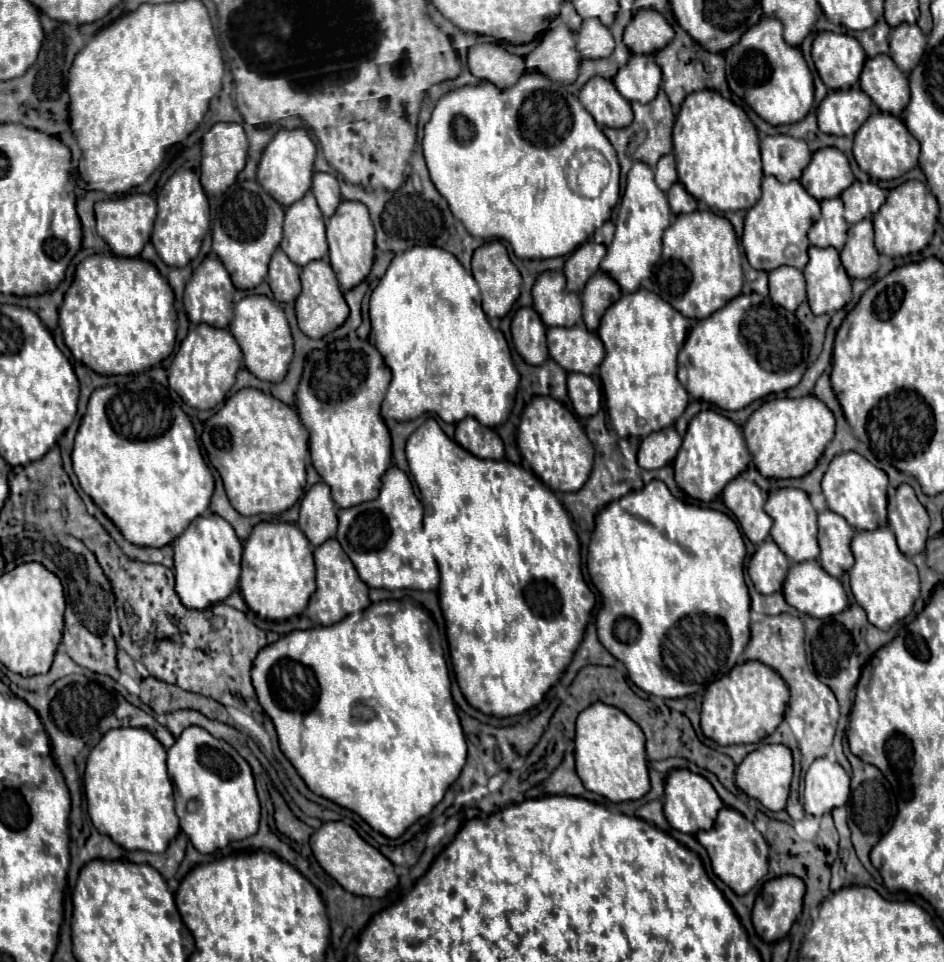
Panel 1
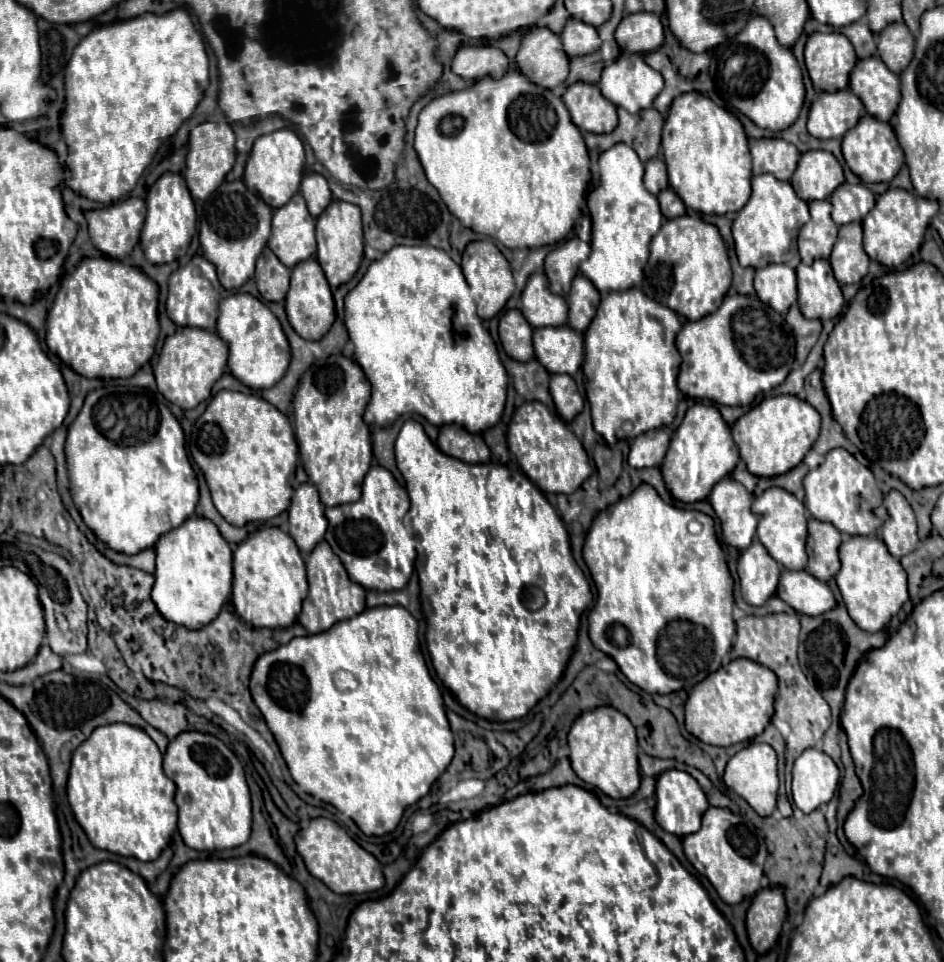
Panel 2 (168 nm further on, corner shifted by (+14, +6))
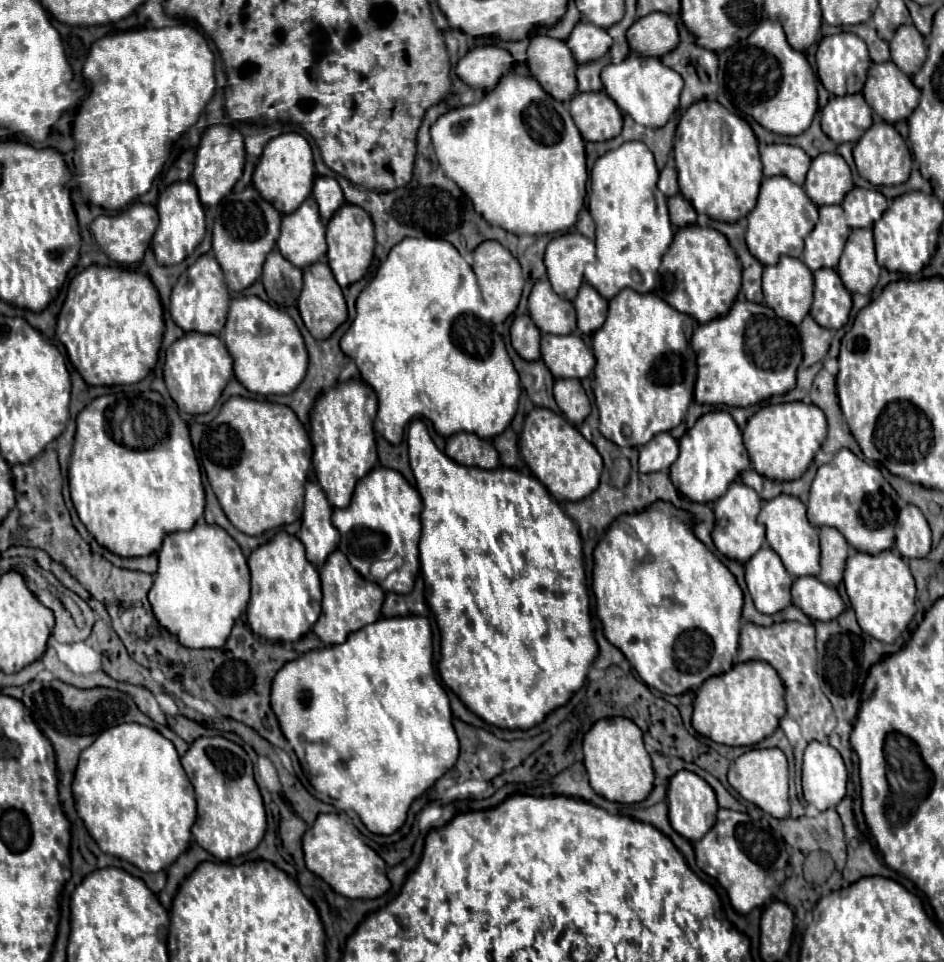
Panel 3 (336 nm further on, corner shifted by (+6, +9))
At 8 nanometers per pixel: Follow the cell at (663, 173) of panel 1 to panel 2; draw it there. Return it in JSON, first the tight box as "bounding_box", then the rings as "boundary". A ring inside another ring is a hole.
{"bounding_box":[644,158,668,194],"boundary":[[[652,158],[646,164],[646,174],[644,174],[644,186],[652,192],[658,194],[668,188],[668,176],[666,176],[666,164],[658,158]]]}

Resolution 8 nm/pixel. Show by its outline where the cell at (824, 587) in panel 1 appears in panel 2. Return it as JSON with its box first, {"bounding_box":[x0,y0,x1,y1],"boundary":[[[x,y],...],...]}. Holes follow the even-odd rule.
{"bounding_box":[776,570,836,616],"boundary":[[[784,570],[776,596],[806,616],[818,616],[836,606],[828,584],[810,576],[806,570]]]}

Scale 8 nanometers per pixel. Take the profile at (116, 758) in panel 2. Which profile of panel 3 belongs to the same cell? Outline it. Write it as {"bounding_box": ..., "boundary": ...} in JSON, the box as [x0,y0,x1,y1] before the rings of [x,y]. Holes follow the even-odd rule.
{"bounding_box":[72,723,196,873],"boundary":[[[120,723],[118,727],[106,729],[90,747],[80,753],[72,791],[80,819],[104,853],[126,859],[142,871],[156,873],[186,851],[190,827],[194,825],[196,815],[194,789],[182,771],[174,745],[168,739],[162,739],[158,731],[138,723]]]}

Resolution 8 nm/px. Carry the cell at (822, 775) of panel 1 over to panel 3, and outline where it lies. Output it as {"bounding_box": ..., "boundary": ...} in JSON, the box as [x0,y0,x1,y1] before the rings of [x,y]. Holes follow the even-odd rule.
{"bounding_box":[802,741,848,811],"boundary":[[[812,741],[804,751],[802,791],[818,811],[834,807],[846,795],[848,771],[844,759],[828,743]]]}

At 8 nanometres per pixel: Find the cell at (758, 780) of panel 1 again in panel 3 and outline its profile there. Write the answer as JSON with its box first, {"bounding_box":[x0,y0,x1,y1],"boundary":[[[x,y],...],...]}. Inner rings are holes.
{"bounding_box":[728,749,788,819],"boundary":[[[750,749],[734,761],[734,767],[728,771],[728,783],[738,791],[746,801],[756,803],[762,811],[770,813],[776,819],[788,817],[788,761],[786,755],[778,749]]]}

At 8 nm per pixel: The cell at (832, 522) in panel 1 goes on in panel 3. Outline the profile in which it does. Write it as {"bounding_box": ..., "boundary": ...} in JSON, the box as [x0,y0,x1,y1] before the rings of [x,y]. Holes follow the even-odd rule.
{"bounding_box":[818,527,848,587],"boundary":[[[820,527],[820,565],[822,571],[818,575],[818,579],[822,579],[822,583],[836,587],[842,581],[842,573],[844,573],[844,563],[848,557],[848,541],[844,539],[844,535],[834,529],[834,527]]]}

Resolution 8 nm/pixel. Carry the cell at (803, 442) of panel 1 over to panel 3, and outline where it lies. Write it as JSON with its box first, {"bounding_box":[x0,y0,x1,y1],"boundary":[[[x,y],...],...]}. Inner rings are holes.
{"bounding_box":[742,401,826,481],"boundary":[[[802,401],[766,405],[748,419],[742,435],[750,461],[760,475],[778,481],[794,481],[802,477],[826,439],[826,415],[820,407]]]}

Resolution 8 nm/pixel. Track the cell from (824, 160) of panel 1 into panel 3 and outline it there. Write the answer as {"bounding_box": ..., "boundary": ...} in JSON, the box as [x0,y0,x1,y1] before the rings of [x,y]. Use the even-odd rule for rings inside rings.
{"bounding_box":[804,153,854,207],"boundary":[[[820,153],[812,159],[806,175],[804,189],[808,197],[820,207],[830,203],[842,203],[844,195],[854,187],[852,171],[838,153]]]}

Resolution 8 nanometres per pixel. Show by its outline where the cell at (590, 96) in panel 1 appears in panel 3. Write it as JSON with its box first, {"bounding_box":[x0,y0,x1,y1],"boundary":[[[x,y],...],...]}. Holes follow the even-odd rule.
{"bounding_box":[570,91,622,141],"boundary":[[[578,91],[570,101],[570,113],[588,141],[606,141],[622,131],[622,113],[604,91]]]}

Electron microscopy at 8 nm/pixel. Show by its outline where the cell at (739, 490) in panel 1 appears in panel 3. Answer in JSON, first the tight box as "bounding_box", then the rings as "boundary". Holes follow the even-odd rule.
{"bounding_box":[712,481,764,563],"boundary":[[[734,481],[728,487],[728,491],[720,499],[716,499],[716,503],[714,503],[716,519],[720,521],[722,517],[726,517],[728,525],[716,527],[712,533],[712,539],[714,539],[714,545],[718,547],[718,551],[722,551],[726,557],[746,563],[746,559],[750,559],[750,555],[754,555],[754,551],[758,551],[758,547],[764,545],[764,527],[756,521],[760,503],[762,503],[762,499],[758,497],[758,493],[752,487],[744,485],[742,481]]]}

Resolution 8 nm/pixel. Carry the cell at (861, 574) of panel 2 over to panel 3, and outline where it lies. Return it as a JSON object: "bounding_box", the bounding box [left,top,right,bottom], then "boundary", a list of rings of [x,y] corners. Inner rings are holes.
{"bounding_box":[844,549,916,643],"boundary":[[[884,549],[878,555],[870,555],[862,551],[850,555],[846,561],[844,585],[862,631],[866,631],[878,641],[894,643],[894,639],[908,627],[908,623],[916,613],[916,605],[914,605],[916,587],[910,567],[906,559],[902,559],[898,553],[890,549]]]}

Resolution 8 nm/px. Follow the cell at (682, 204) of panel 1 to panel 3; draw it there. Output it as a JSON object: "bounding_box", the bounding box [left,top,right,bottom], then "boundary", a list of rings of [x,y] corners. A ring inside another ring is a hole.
{"bounding_box":[668,193,696,227],"boundary":[[[680,193],[668,199],[668,211],[670,211],[670,221],[674,227],[684,227],[684,225],[696,223],[694,207]]]}

